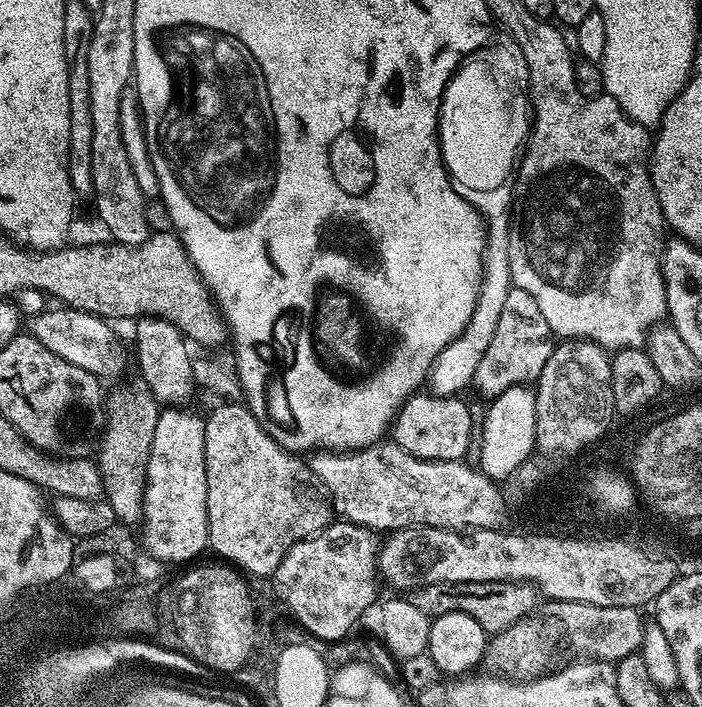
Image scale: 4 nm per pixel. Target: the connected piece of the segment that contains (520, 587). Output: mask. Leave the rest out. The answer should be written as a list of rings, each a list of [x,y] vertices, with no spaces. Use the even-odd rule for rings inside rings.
[[[508,580],[429,585],[413,591],[410,599],[414,606],[418,606],[418,610],[422,610],[422,614],[430,618],[455,612],[470,614],[470,618],[474,618],[474,622],[478,622],[486,634],[495,634],[505,632],[519,620],[532,616],[538,608],[536,596],[538,588],[535,584]]]

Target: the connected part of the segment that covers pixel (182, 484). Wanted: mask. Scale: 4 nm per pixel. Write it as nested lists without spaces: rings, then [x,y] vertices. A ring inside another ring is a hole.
[[[168,406],[159,413],[154,432],[152,453],[149,456],[147,488],[144,494],[142,531],[147,551],[158,560],[180,564],[192,560],[208,543],[208,511],[206,510],[206,430],[205,417],[191,412],[188,406]]]

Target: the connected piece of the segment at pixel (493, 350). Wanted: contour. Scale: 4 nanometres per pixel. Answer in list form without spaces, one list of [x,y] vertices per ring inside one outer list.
[[[513,286],[510,294],[506,294],[506,303],[498,318],[498,327],[494,330],[494,339],[490,341],[486,354],[482,354],[482,362],[478,362],[474,388],[481,392],[481,397],[491,398],[506,394],[510,386],[531,385],[542,374],[553,347],[554,333],[542,310],[538,310],[538,302],[534,302],[526,290]]]

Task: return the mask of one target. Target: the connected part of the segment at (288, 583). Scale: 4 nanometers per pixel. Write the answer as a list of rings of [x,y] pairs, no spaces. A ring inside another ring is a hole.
[[[339,522],[340,524],[332,524],[327,528],[327,526],[321,527],[319,531],[317,531],[316,535],[311,536],[310,538],[306,538],[302,542],[298,542],[283,558],[282,562],[278,566],[278,570],[274,574],[274,581],[276,580],[276,584],[274,584],[275,591],[278,593],[279,599],[284,599],[284,604],[289,608],[290,611],[296,615],[294,618],[295,623],[299,625],[301,629],[308,636],[317,636],[320,640],[340,640],[344,635],[347,634],[348,631],[351,630],[352,627],[355,626],[356,623],[360,620],[360,615],[363,614],[364,611],[367,610],[368,607],[371,606],[372,603],[375,605],[377,603],[376,600],[376,582],[378,584],[378,571],[377,571],[377,555],[378,555],[378,540],[376,542],[375,538],[377,538],[373,531],[369,530],[369,528],[363,528],[356,524],[347,523],[347,522]]]

